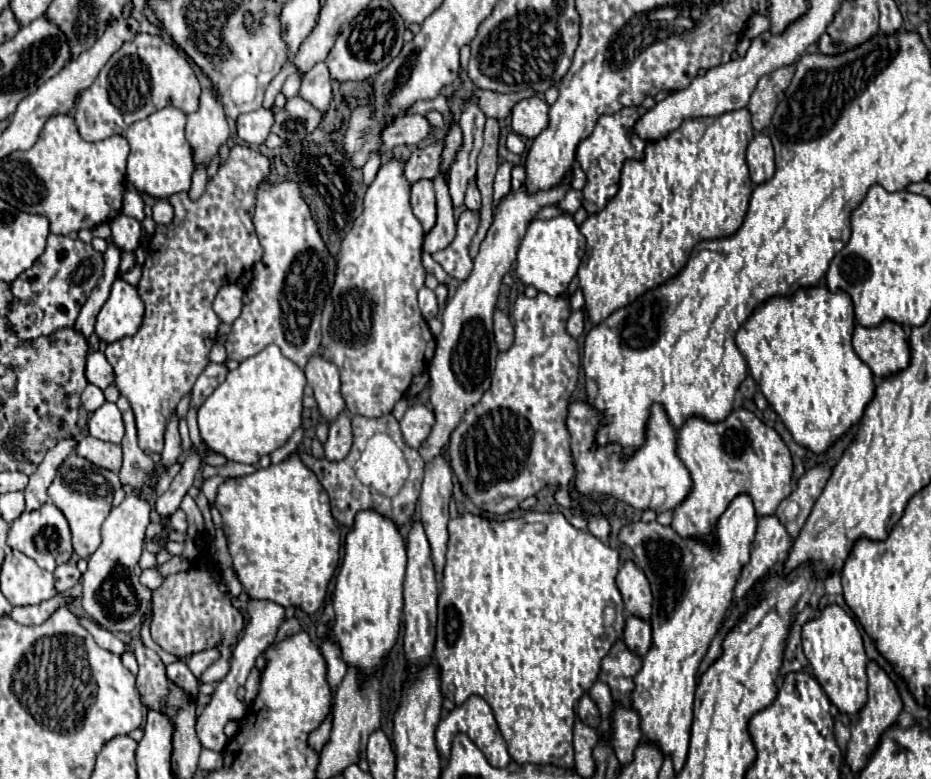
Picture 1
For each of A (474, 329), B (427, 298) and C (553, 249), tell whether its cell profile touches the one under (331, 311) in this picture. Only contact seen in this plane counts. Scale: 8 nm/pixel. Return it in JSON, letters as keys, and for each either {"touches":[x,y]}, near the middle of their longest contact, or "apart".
{"A":{"touches":[433,355]},"B":{"touches":[418,305]},"C":"apart"}

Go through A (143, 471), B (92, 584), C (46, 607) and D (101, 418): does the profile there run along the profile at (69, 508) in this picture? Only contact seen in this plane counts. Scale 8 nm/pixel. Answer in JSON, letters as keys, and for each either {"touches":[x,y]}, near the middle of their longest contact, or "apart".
{"A":{"touches":[119,480]},"B":{"touches":[100,535]},"C":"apart","D":"apart"}

